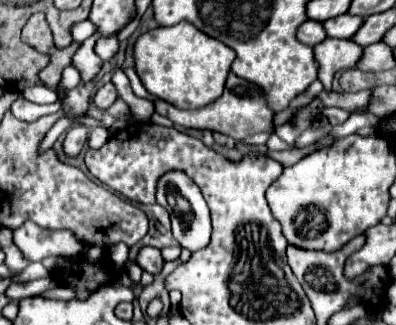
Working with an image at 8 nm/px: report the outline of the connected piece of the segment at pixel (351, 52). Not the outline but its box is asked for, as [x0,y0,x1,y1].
[314,38,364,90]

